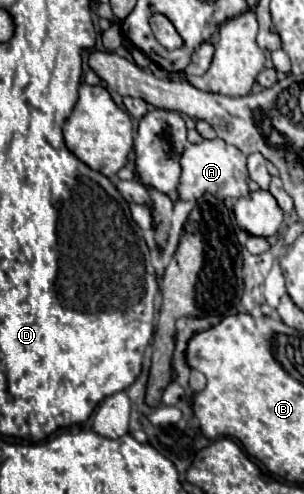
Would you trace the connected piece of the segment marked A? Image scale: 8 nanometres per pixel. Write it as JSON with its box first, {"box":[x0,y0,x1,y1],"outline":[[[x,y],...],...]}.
{"box":[178,137,250,200],"outline":[[[218,137],[210,139],[210,141],[202,141],[198,145],[186,147],[186,151],[182,153],[180,165],[182,165],[182,177],[180,177],[178,195],[182,199],[202,197],[206,193],[210,193],[220,200],[238,199],[238,197],[248,197],[250,195],[246,155],[240,149],[224,143]]]}

